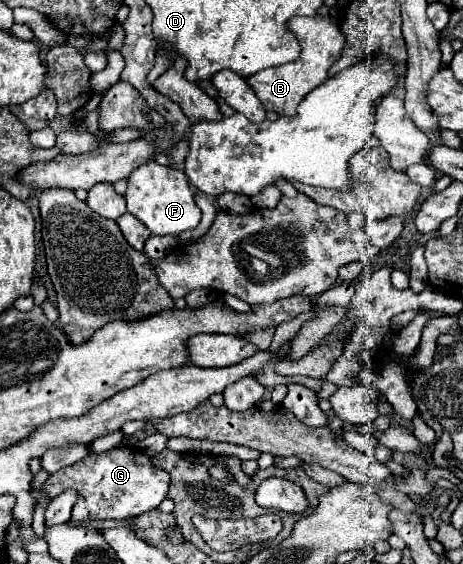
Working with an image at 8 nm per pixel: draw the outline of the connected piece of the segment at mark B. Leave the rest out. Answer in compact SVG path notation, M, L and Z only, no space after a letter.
M323 16L291 18L291 30L295 32L295 36L301 44L301 56L295 62L287 62L287 64L275 66L275 68L265 68L247 78L247 84L255 90L257 98L263 102L265 110L269 110L269 112L273 110L273 112L285 114L285 116L295 116L301 100L329 78L327 70L339 60L341 50L345 46L345 36L343 36L339 24L331 18L323 18Z

